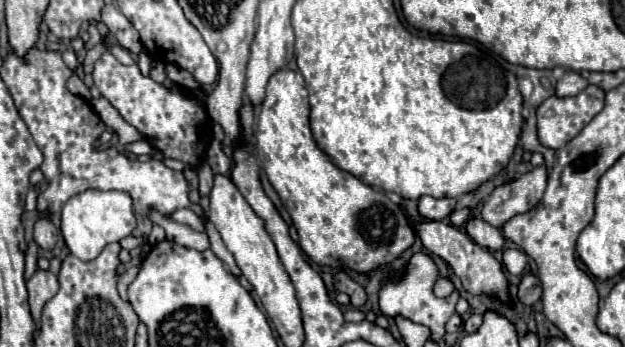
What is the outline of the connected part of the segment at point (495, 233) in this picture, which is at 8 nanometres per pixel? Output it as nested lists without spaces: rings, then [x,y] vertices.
[[[471,218],[467,220],[465,224],[467,228],[467,234],[471,236],[471,240],[475,240],[479,246],[495,252],[495,250],[503,250],[505,246],[505,236],[501,236],[501,230],[491,226],[491,224],[485,224],[485,220],[481,218]]]

